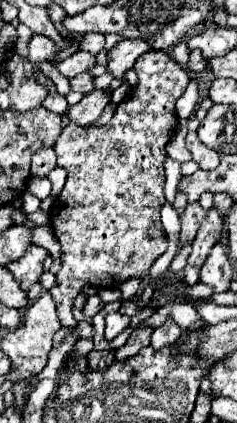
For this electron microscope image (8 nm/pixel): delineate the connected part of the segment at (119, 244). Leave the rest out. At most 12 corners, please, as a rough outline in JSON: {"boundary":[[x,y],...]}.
{"boundary":[[168,52],[104,128],[54,144],[68,180],[50,210],[52,294],[66,328],[84,286],[146,276],[160,210],[174,104]]}

